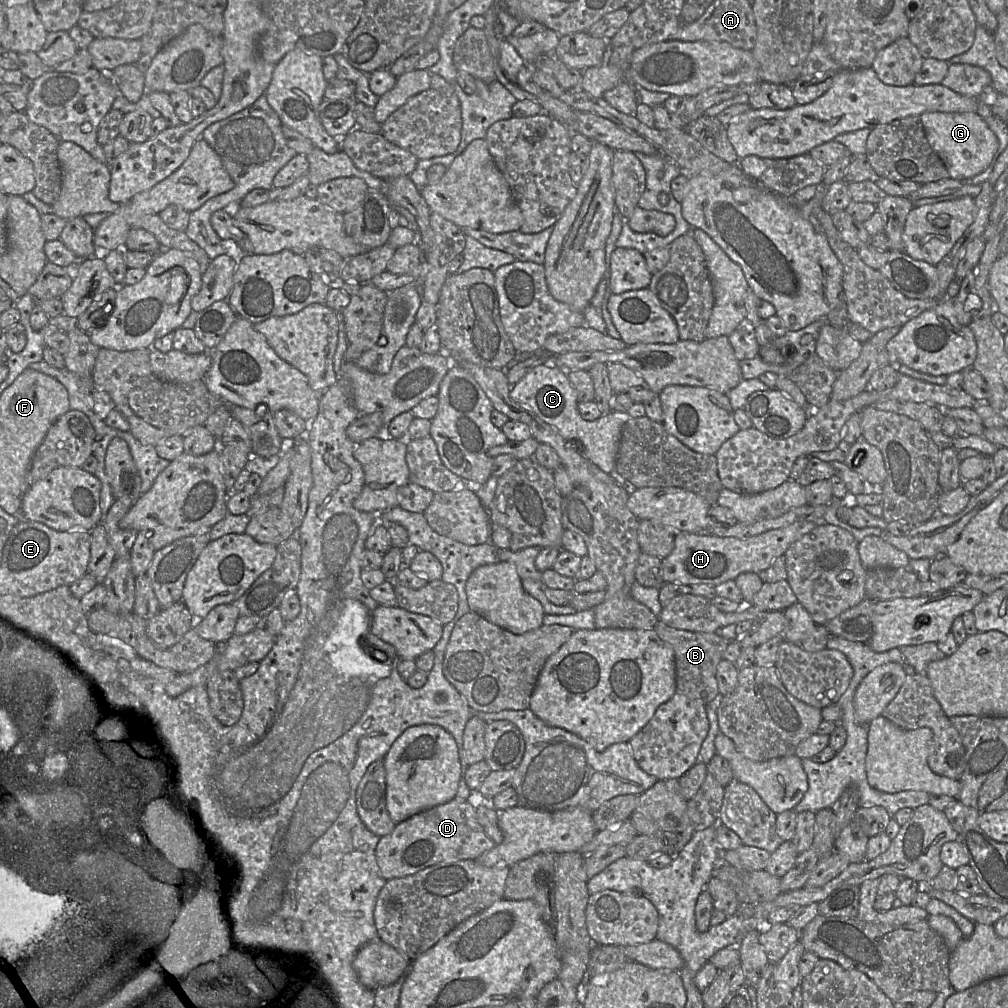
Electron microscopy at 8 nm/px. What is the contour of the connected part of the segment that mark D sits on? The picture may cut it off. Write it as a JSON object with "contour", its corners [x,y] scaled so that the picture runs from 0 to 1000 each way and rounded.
{"contour":[[[450,792],[393,817],[387,827],[377,831],[372,846],[378,868],[387,873],[437,855],[471,853],[491,838],[474,815],[472,802],[464,795]]]}

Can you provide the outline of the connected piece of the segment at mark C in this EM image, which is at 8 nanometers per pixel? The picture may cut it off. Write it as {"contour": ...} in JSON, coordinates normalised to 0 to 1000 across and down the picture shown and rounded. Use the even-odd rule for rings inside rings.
{"contour":[[[534,362],[524,369],[515,379],[507,382],[506,395],[525,404],[540,419],[550,423],[562,437],[578,444],[578,451],[598,468],[605,469],[611,463],[617,425],[626,415],[621,409],[605,408],[594,416],[582,418],[573,408],[572,388],[563,374],[563,368],[553,363]]]}

